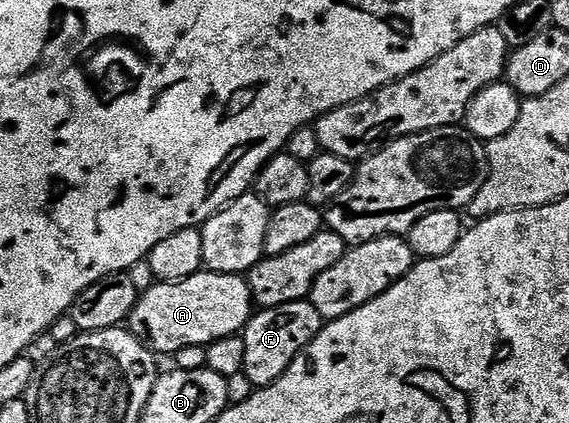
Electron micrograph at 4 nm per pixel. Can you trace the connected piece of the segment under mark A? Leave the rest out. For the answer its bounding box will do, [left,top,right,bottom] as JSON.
[128,269,251,357]

